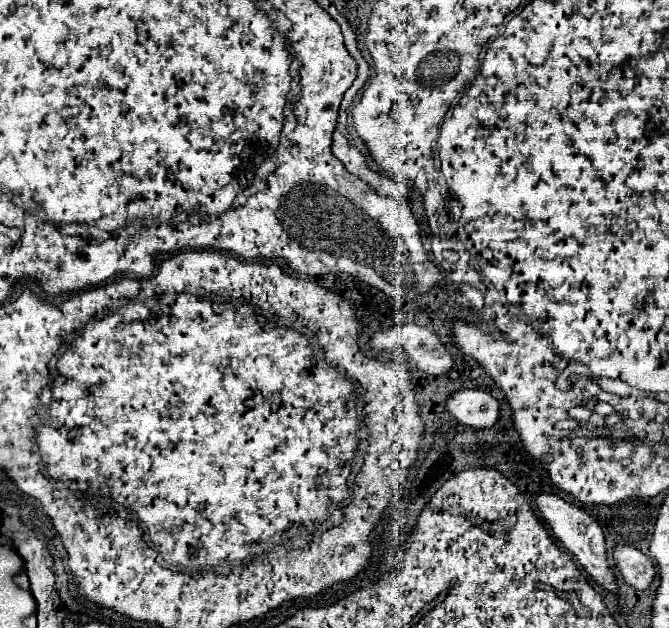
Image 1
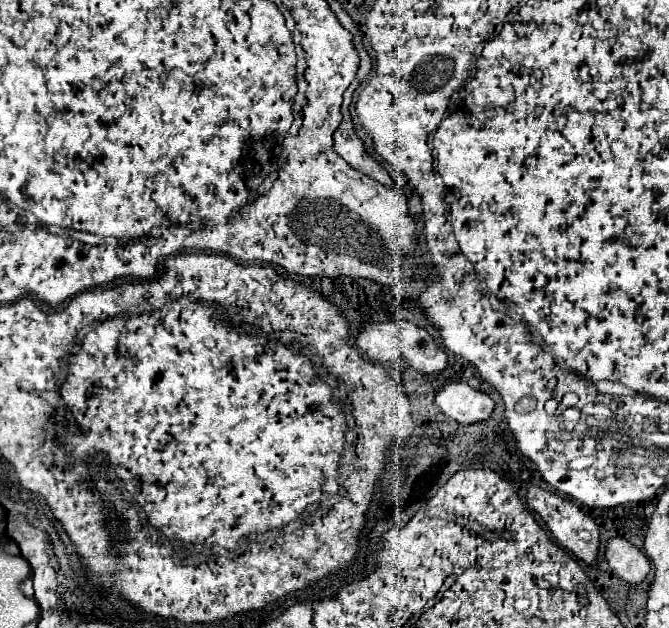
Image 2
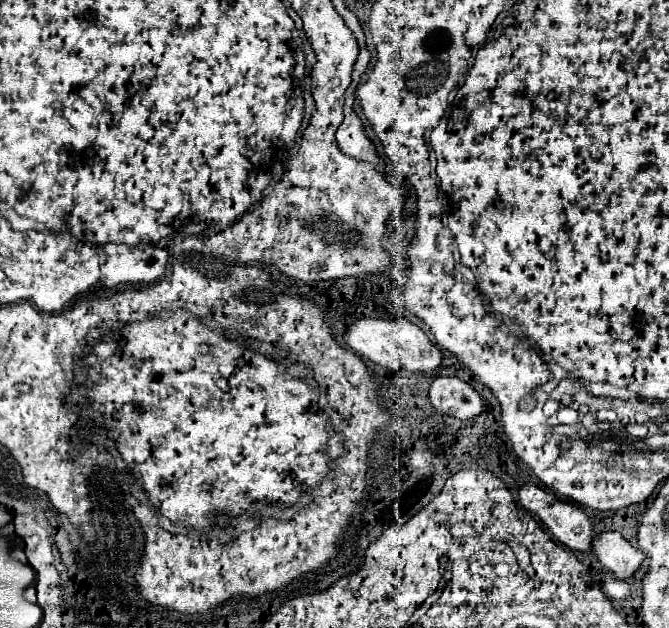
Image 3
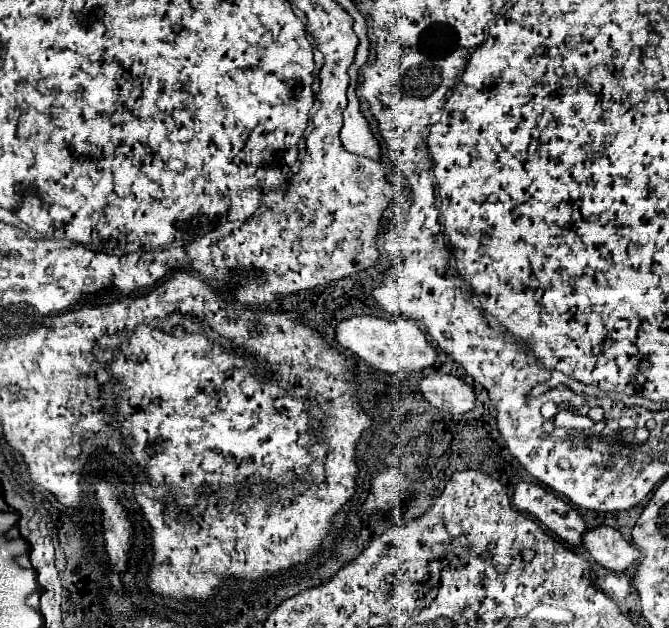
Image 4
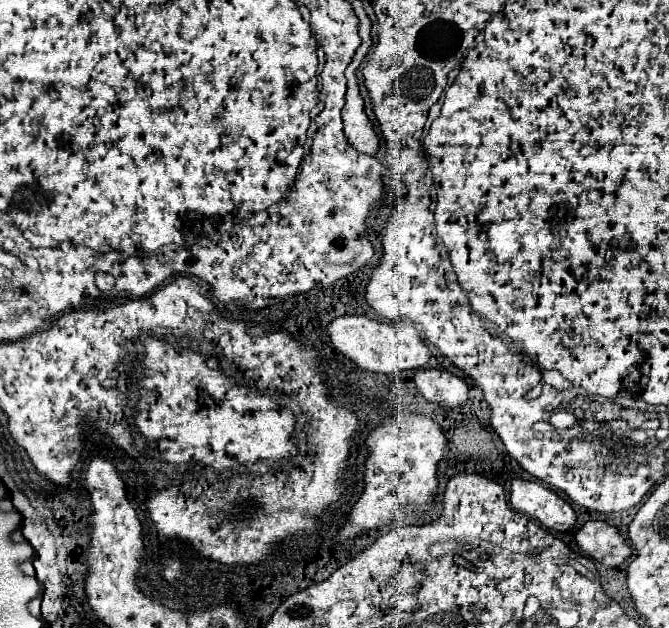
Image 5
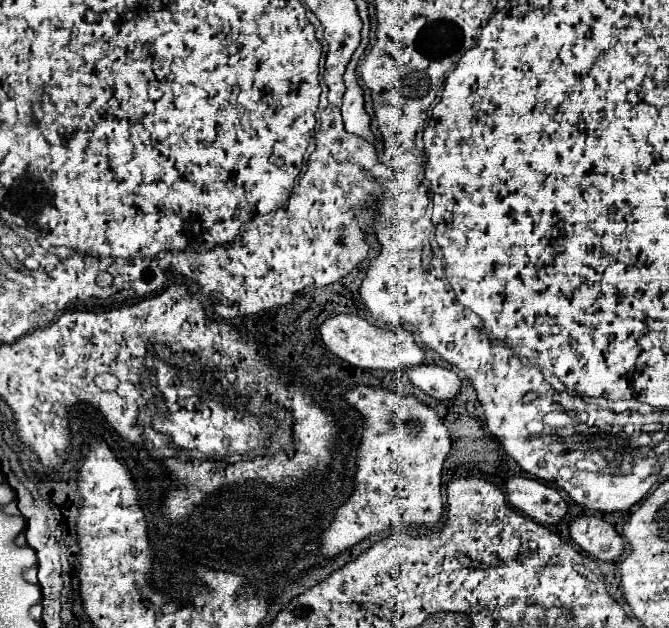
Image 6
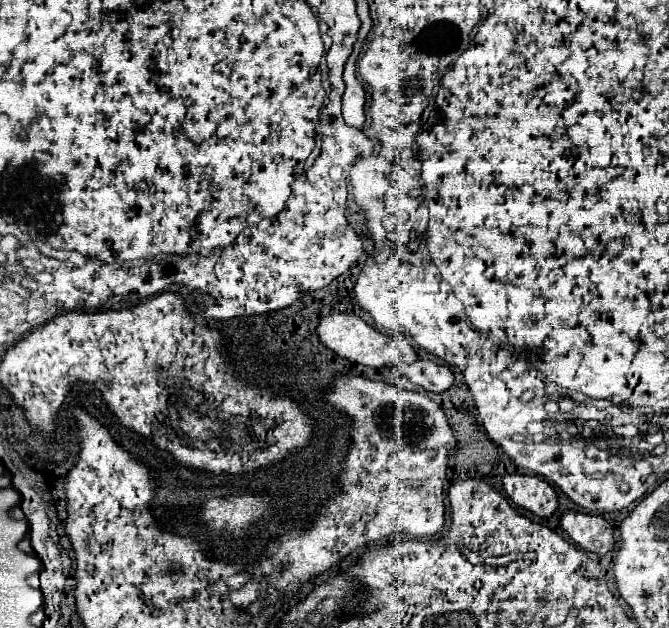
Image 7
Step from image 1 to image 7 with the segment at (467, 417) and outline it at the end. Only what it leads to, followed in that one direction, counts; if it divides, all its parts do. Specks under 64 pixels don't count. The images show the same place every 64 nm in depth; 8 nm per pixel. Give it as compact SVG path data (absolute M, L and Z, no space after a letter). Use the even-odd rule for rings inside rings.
M416 360L412 364L396 364L392 368L396 368L398 374L412 380L412 384L418 384L424 390L432 390L432 392L448 390L454 380L452 370L448 366L436 364L432 360Z

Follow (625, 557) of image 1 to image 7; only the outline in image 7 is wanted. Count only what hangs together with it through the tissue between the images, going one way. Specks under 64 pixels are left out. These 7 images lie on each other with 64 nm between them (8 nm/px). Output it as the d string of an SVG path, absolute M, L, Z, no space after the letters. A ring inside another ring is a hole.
M566 510L560 516L560 524L562 524L562 530L566 530L568 536L586 552L604 556L614 550L612 526L602 516Z

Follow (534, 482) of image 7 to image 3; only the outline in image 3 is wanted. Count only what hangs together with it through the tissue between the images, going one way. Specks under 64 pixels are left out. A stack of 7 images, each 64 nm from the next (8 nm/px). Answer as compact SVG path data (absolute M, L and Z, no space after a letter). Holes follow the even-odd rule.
M524 484L518 492L518 504L536 514L550 532L570 550L588 552L592 540L592 524L588 516L572 502L560 500L540 486Z

